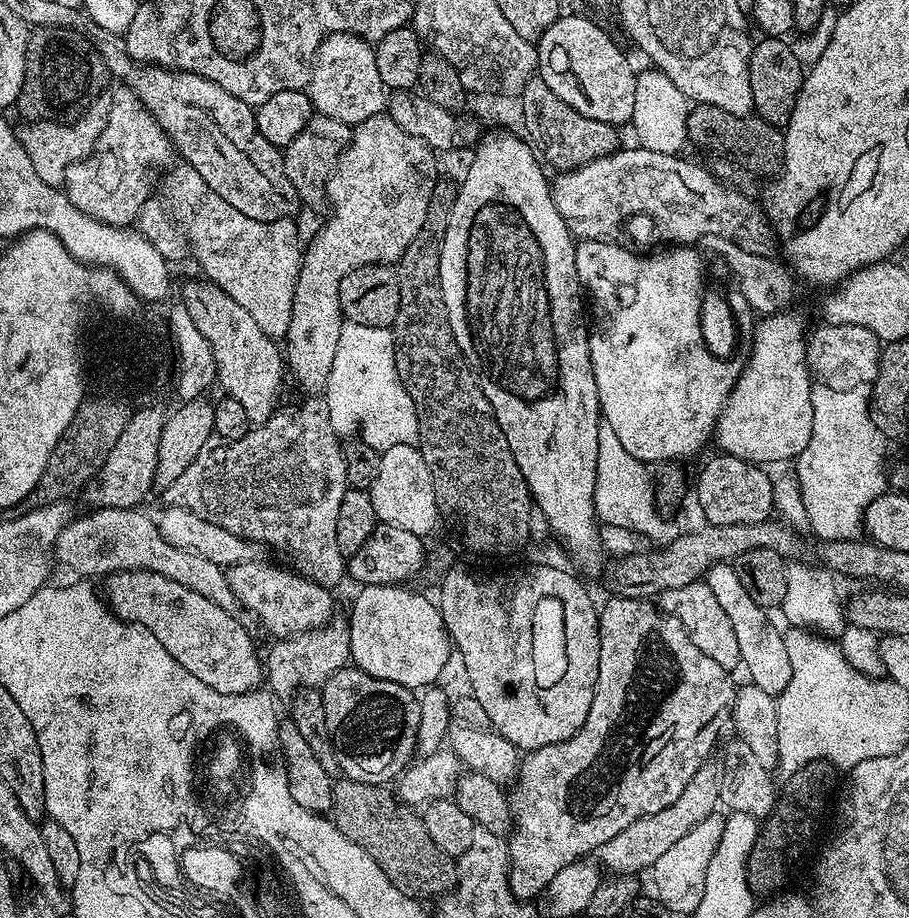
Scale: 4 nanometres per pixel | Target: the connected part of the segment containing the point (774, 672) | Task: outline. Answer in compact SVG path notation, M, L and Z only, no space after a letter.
M716 563L704 577L704 582L710 586L718 606L726 612L730 624L737 635L740 661L747 670L749 681L760 690L771 696L780 696L782 690L789 685L793 670L790 665L790 654L787 653L784 635L769 620L769 613L762 609L743 586L738 578L735 567L731 563Z

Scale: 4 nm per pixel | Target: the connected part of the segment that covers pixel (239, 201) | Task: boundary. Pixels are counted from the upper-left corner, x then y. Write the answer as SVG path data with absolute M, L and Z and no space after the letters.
M97 31L94 36L96 51L103 59L103 64L107 71L118 79L125 80L134 93L134 96L140 100L142 106L157 122L164 128L164 132L168 135L169 141L174 145L175 151L182 155L183 163L190 165L194 170L198 170L198 174L202 174L202 182L206 182L206 186L210 186L210 190L214 190L214 194L218 194L218 198L223 198L225 202L230 202L230 206L234 206L234 210L239 210L242 214L246 214L246 218L254 218L258 222L274 222L275 220L286 220L295 217L296 208L301 207L300 199L296 193L296 187L290 182L290 178L286 178L286 166L284 165L284 153L281 149L275 148L270 142L266 142L266 137L262 135L262 130L258 130L258 122L256 121L256 113L253 105L242 102L238 98L234 98L234 94L226 91L222 86L218 86L213 80L207 80L205 76L199 76L193 72L180 72L177 68L162 68L159 64L146 64L137 62L128 52L128 47L124 41L124 36L115 32Z

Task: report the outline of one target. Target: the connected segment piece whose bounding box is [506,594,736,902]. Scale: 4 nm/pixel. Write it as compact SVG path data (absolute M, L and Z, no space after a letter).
M619 594L611 597L599 609L600 617L600 649L598 650L598 678L594 686L594 702L590 702L590 714L586 714L586 722L566 742L558 742L554 746L542 746L531 749L521 759L520 766L510 792L512 805L512 823L514 825L507 837L508 846L508 884L512 893L521 902L532 902L536 895L540 896L545 891L548 883L564 866L569 866L578 860L591 857L599 853L600 847L614 838L614 834L622 834L630 822L638 822L638 818L646 818L646 814L658 814L658 810L666 810L686 790L686 782L694 778L694 774L709 759L712 747L720 736L724 727L729 727L732 719L732 700L736 696L736 688L730 677L729 669L718 666L714 658L709 658L694 646L690 634L686 634L684 624L678 622L670 613L655 603L635 596L622 596Z

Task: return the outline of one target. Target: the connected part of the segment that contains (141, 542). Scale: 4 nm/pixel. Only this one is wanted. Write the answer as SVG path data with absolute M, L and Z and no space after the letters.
M97 508L89 511L89 516L77 515L58 534L54 556L60 560L72 572L77 572L77 577L92 578L88 576L100 576L107 578L114 572L129 572L130 570L150 570L154 574L162 574L162 578L170 578L170 582L179 582L180 585L194 590L194 594L202 594L202 598L210 598L210 602L218 602L222 610L230 613L237 611L238 605L234 598L234 590L230 590L225 569L219 564L210 562L210 558L202 558L202 554L194 554L190 550L182 550L166 540L160 532L160 525L155 519L152 520L146 513L136 508Z

